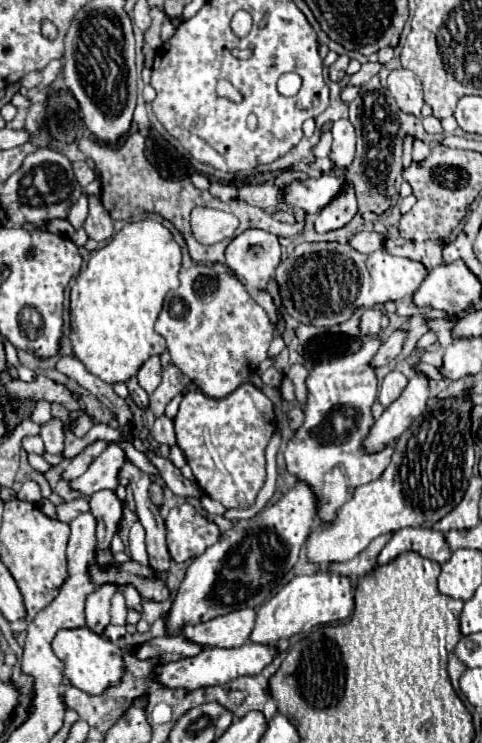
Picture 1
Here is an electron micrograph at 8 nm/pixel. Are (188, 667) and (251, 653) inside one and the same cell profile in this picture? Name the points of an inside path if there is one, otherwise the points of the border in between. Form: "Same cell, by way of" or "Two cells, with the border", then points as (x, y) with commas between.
Same cell, by way of (189, 668)

